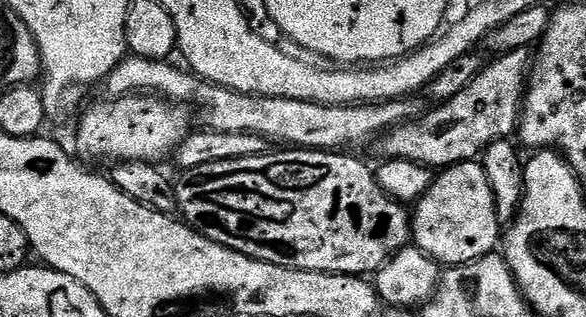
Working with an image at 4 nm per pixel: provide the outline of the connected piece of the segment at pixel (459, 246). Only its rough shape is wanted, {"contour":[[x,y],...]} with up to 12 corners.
{"contour":[[459,161],[415,202],[410,237],[444,267],[487,257],[502,223],[484,166]]}

